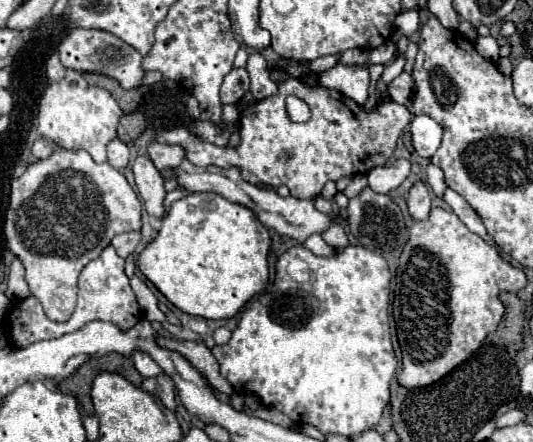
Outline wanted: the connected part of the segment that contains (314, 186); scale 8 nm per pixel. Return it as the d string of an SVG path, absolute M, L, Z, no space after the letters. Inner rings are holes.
M288 79L280 85L278 95L254 101L240 113L238 147L218 147L206 143L184 125L158 131L154 141L180 145L186 153L186 159L198 167L236 167L240 169L242 179L252 185L266 185L272 189L286 185L292 197L316 201L326 181L338 181L346 175L358 173L366 175L374 167L384 167L392 157L398 137L410 123L410 119L412 113L408 115L408 109L404 105L398 105L390 97L378 101L368 111L364 105L354 103L352 99L334 89L304 85L296 79ZM288 95L302 99L310 107L308 121L294 123L290 119L284 103Z

